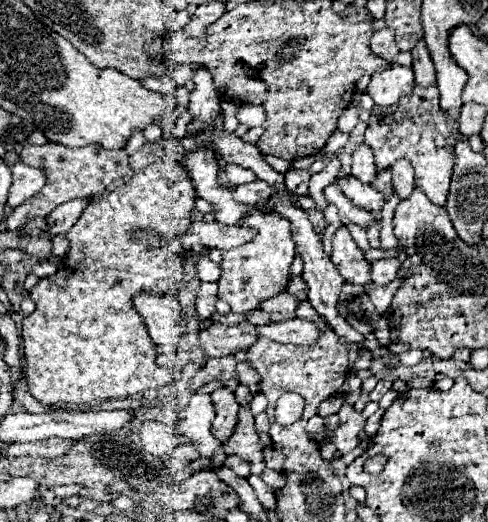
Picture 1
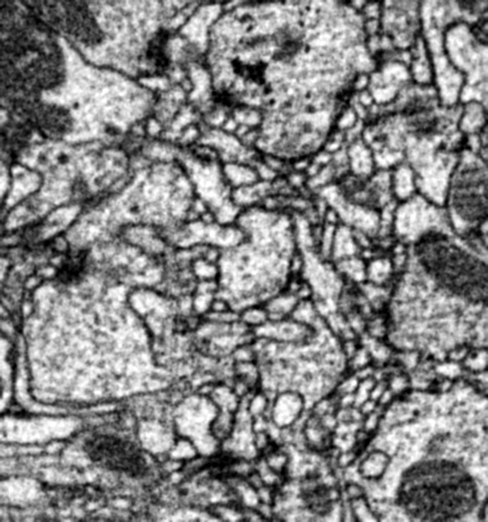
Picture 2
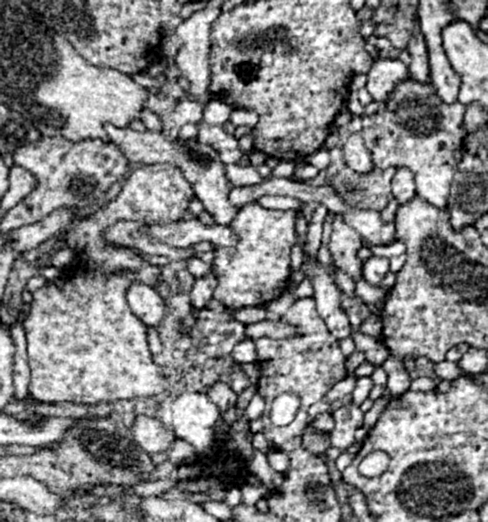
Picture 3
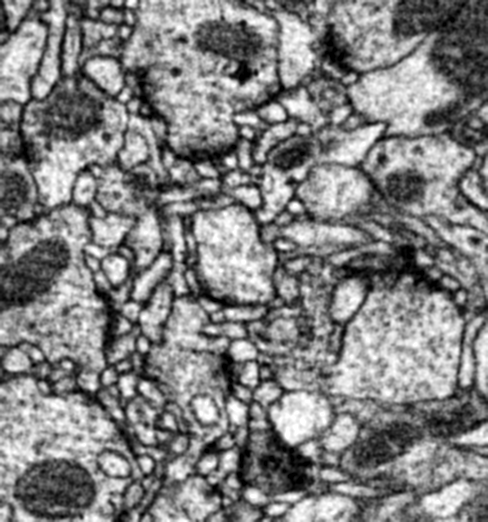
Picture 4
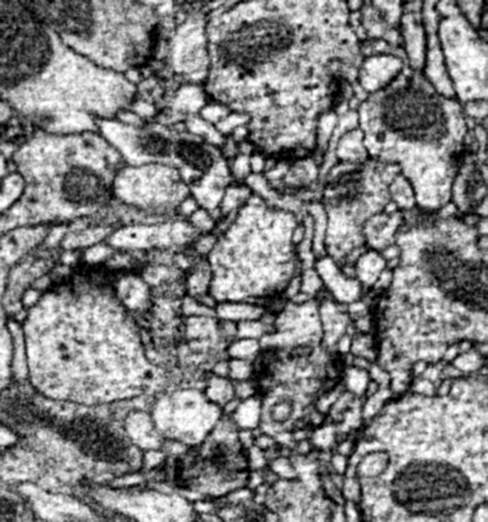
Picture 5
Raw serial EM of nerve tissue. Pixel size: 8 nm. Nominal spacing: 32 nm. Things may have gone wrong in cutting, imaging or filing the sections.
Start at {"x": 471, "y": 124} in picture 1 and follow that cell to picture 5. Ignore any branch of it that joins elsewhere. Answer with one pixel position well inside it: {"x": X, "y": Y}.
{"x": 480, "y": 110}

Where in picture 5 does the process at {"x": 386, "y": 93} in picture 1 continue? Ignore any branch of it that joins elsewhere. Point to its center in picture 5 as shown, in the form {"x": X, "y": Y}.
{"x": 377, "y": 73}

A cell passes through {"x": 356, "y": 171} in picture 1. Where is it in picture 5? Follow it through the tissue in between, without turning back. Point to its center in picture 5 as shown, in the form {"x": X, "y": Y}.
{"x": 351, "y": 149}

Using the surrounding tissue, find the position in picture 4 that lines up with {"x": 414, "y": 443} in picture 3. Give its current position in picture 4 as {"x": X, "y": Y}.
{"x": 73, "y": 443}

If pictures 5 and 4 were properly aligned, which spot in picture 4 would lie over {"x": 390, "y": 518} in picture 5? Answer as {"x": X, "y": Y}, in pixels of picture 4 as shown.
{"x": 97, "y": 518}

